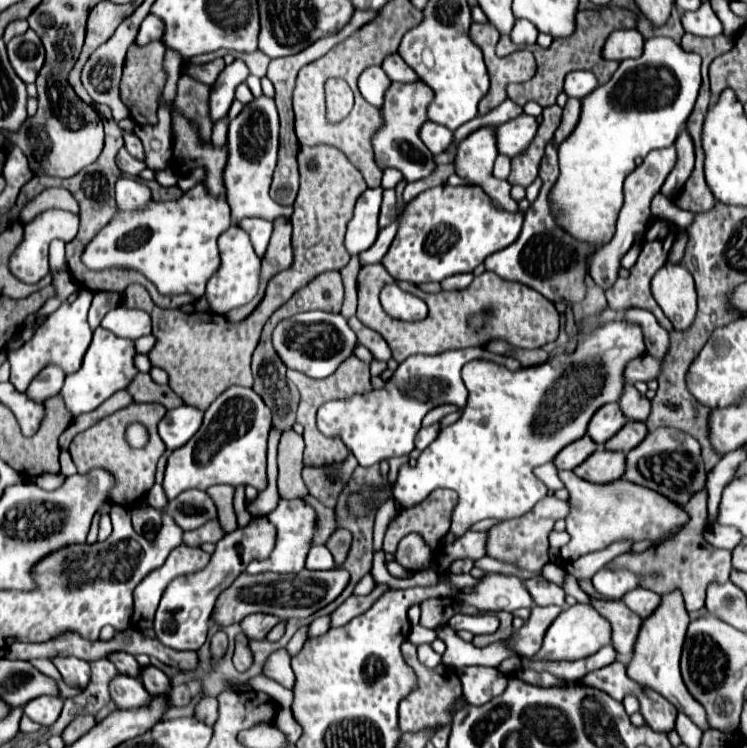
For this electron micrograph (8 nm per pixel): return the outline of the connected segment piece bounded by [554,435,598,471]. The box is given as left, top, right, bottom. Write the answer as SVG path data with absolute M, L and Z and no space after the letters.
M586 435L586 437L582 437L582 439L574 441L572 445L564 447L564 449L556 455L554 465L556 465L558 469L568 469L568 471L572 471L572 469L576 469L578 465L582 465L584 459L588 459L596 449L598 449L598 445Z

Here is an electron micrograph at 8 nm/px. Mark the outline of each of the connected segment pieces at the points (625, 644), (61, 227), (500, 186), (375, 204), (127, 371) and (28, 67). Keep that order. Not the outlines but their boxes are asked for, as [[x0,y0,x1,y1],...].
[[592,599,642,655],[10,209,78,283],[456,125,518,213],[346,187,382,255],[60,327,138,417],[8,29,44,83]]

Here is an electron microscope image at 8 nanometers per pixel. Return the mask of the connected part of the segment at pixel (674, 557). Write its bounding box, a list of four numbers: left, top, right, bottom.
[610,491,730,613]

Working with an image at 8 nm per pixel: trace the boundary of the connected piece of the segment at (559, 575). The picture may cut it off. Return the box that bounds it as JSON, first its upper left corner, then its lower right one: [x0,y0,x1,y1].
[542,561,564,585]

